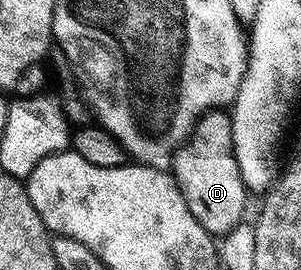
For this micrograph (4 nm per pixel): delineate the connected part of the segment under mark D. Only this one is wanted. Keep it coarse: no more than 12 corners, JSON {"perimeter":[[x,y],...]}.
{"perimeter":[[232,115],[198,119],[170,173],[213,236],[246,218]]}

